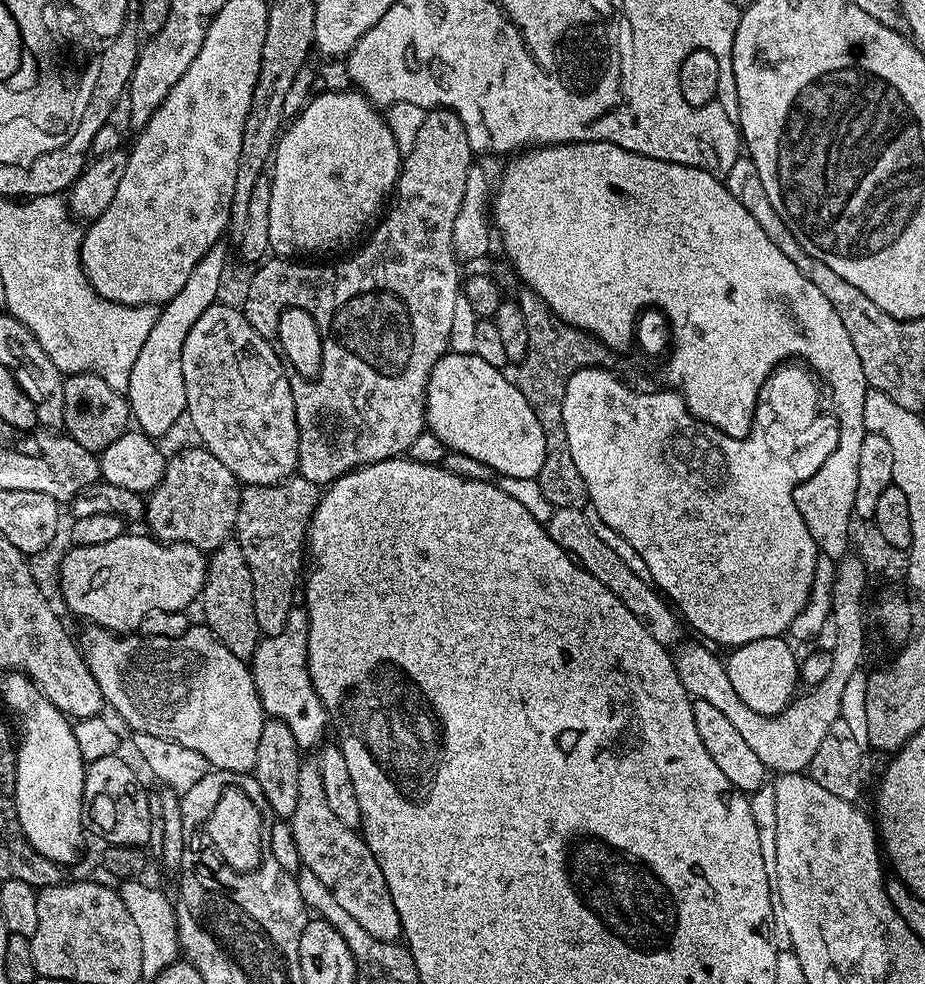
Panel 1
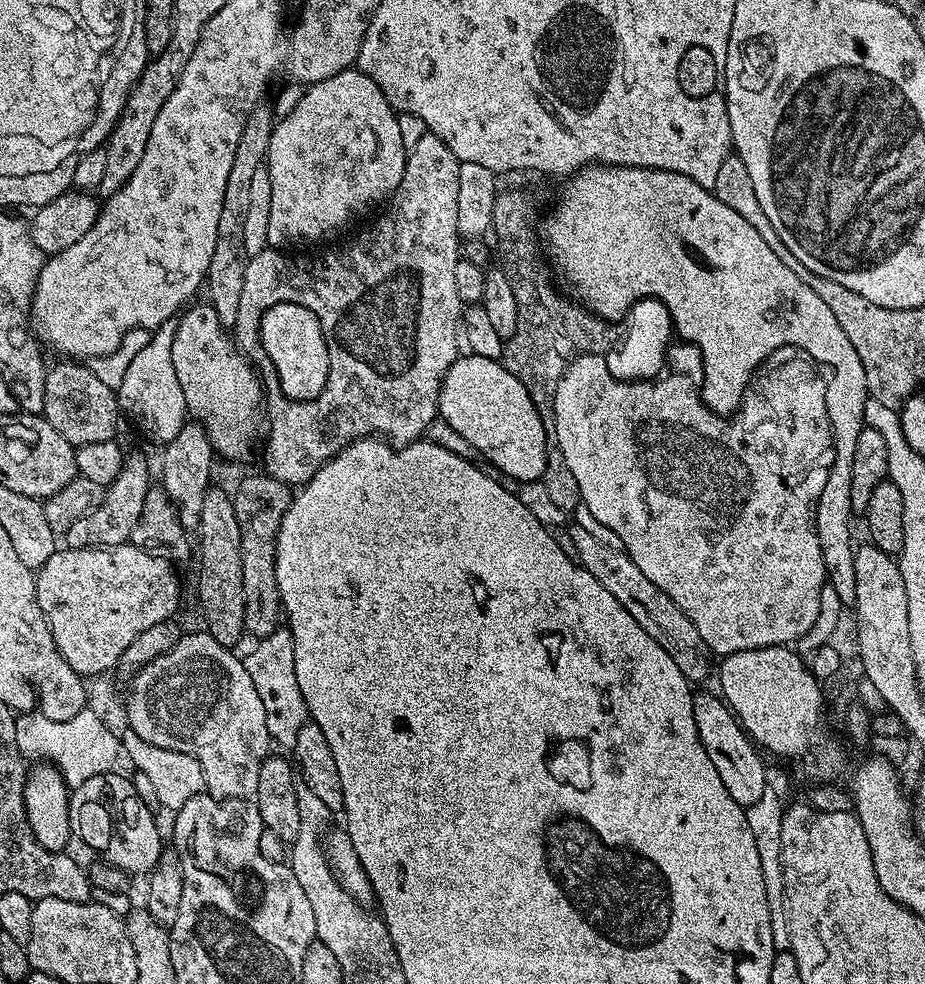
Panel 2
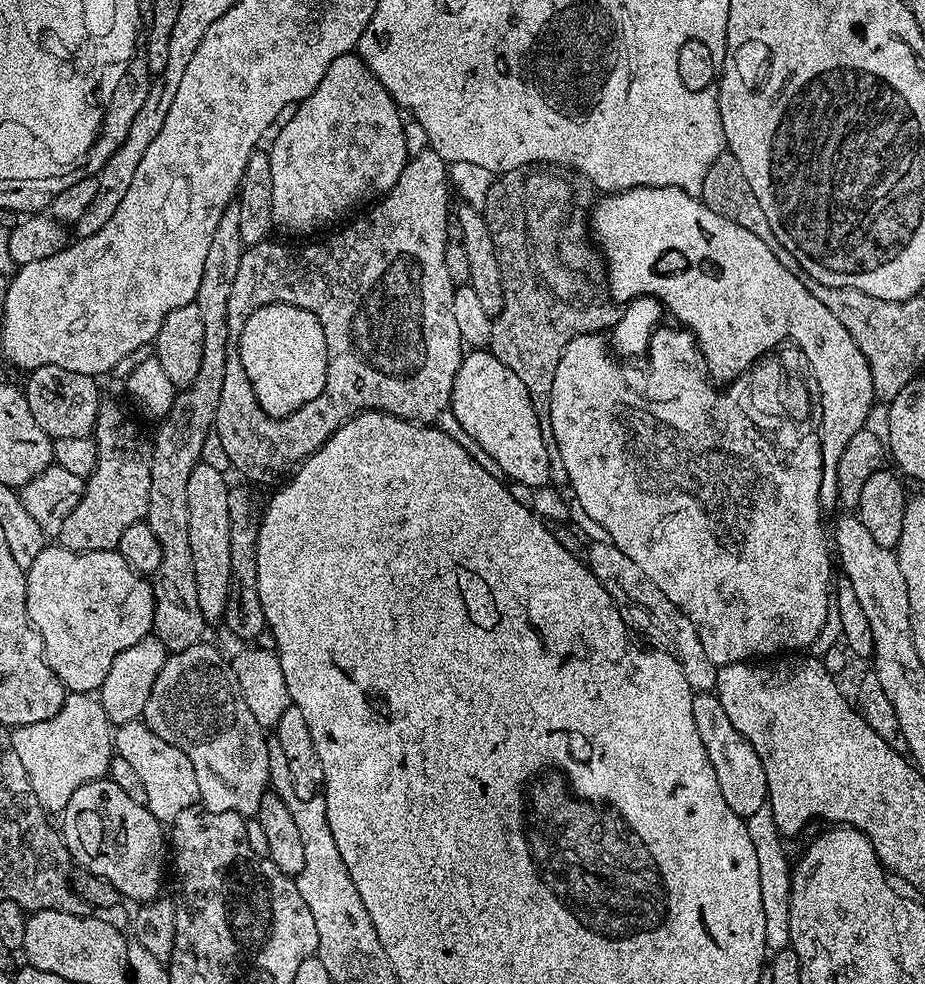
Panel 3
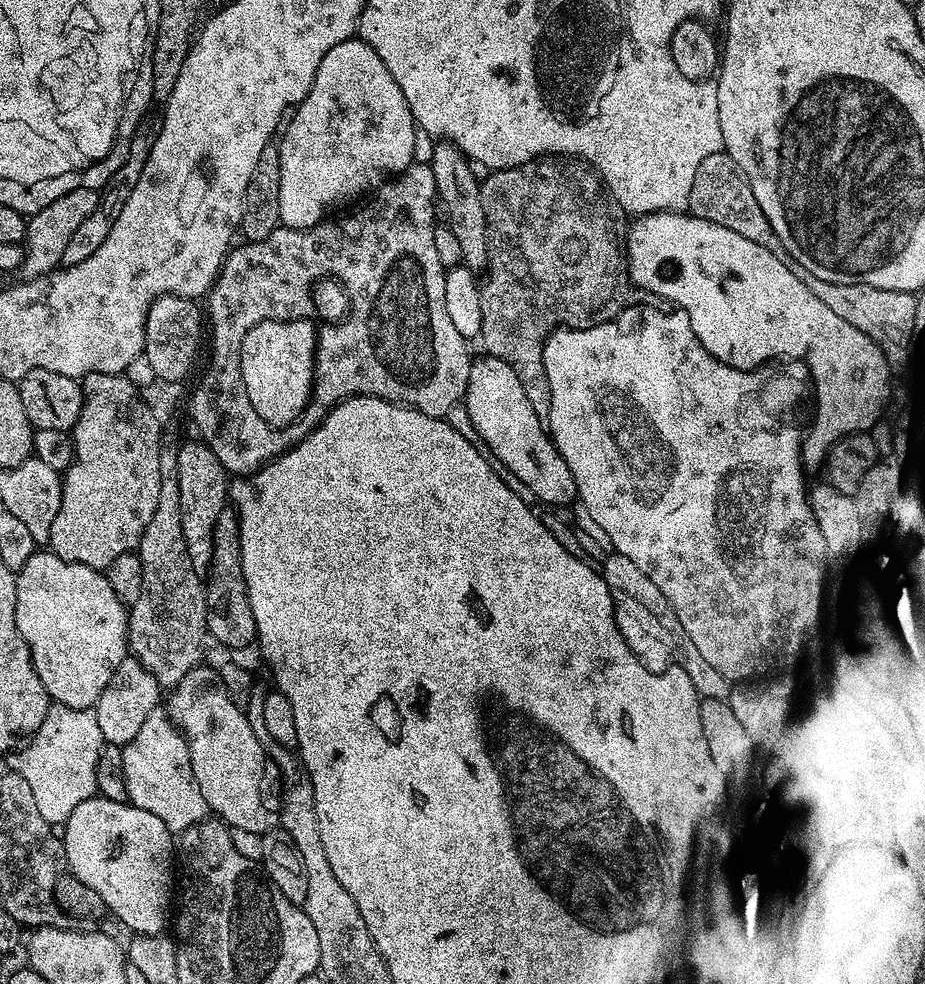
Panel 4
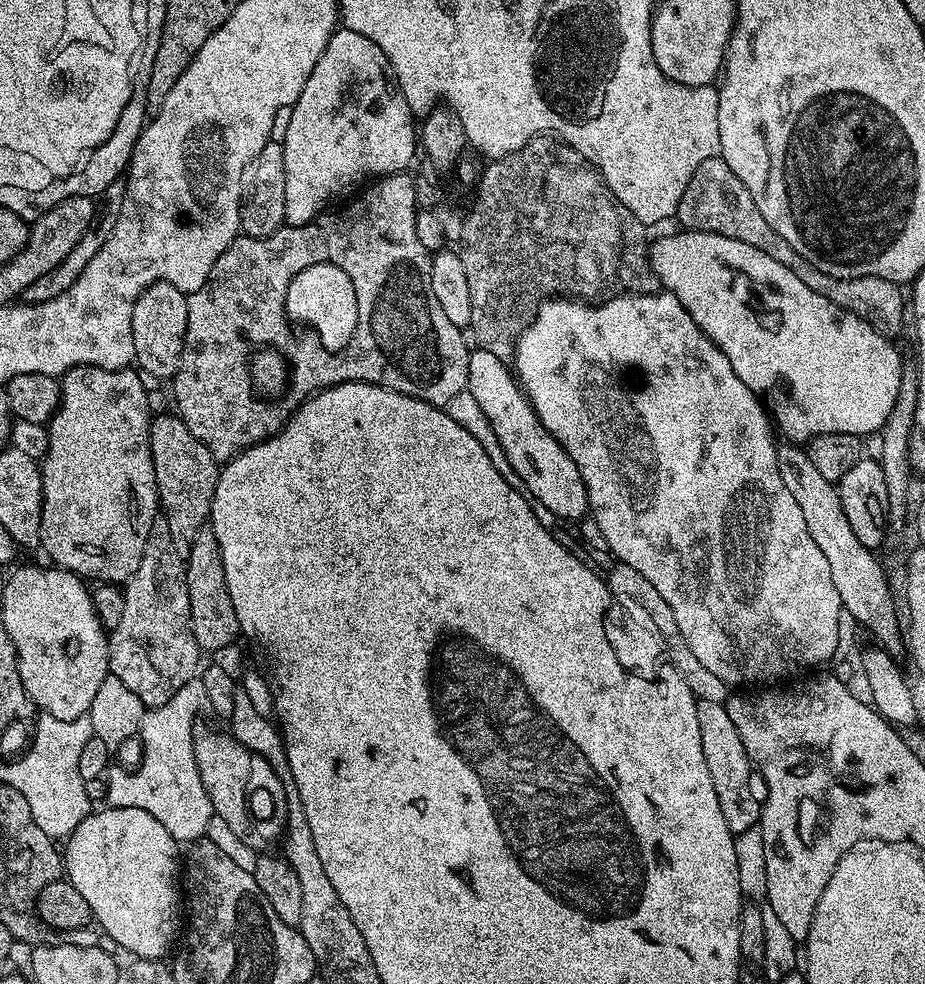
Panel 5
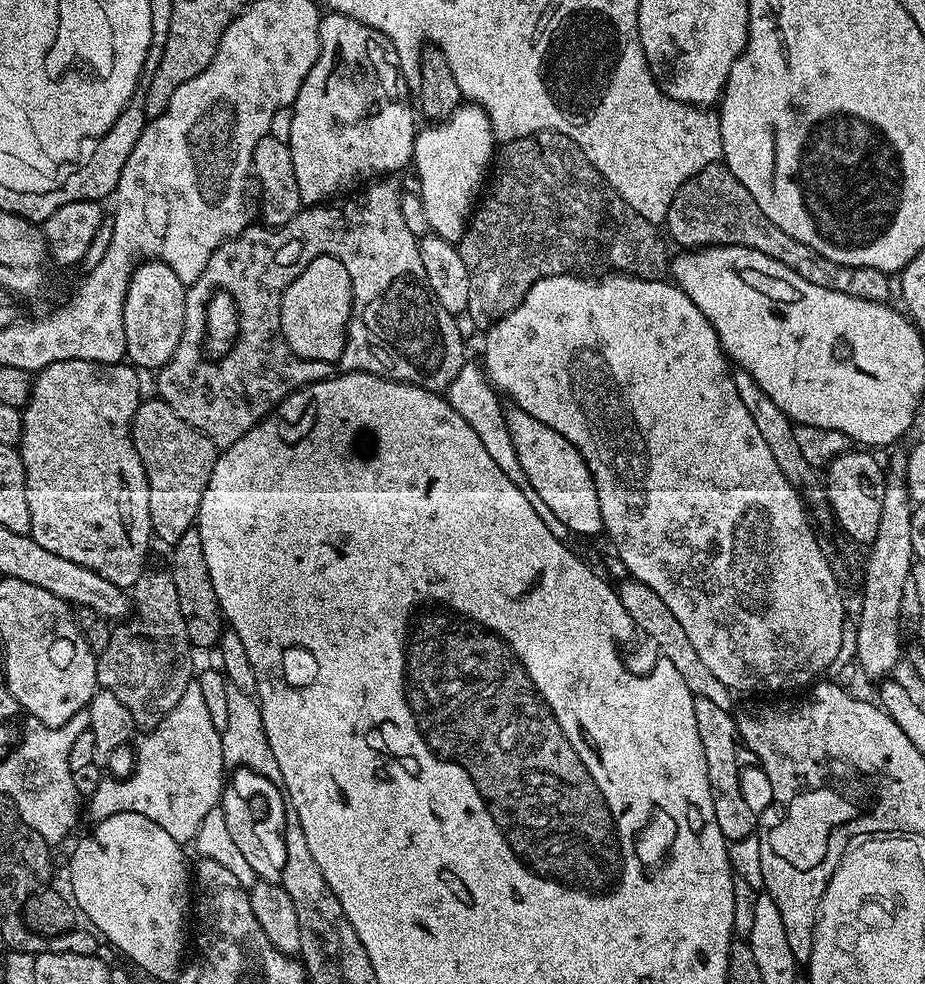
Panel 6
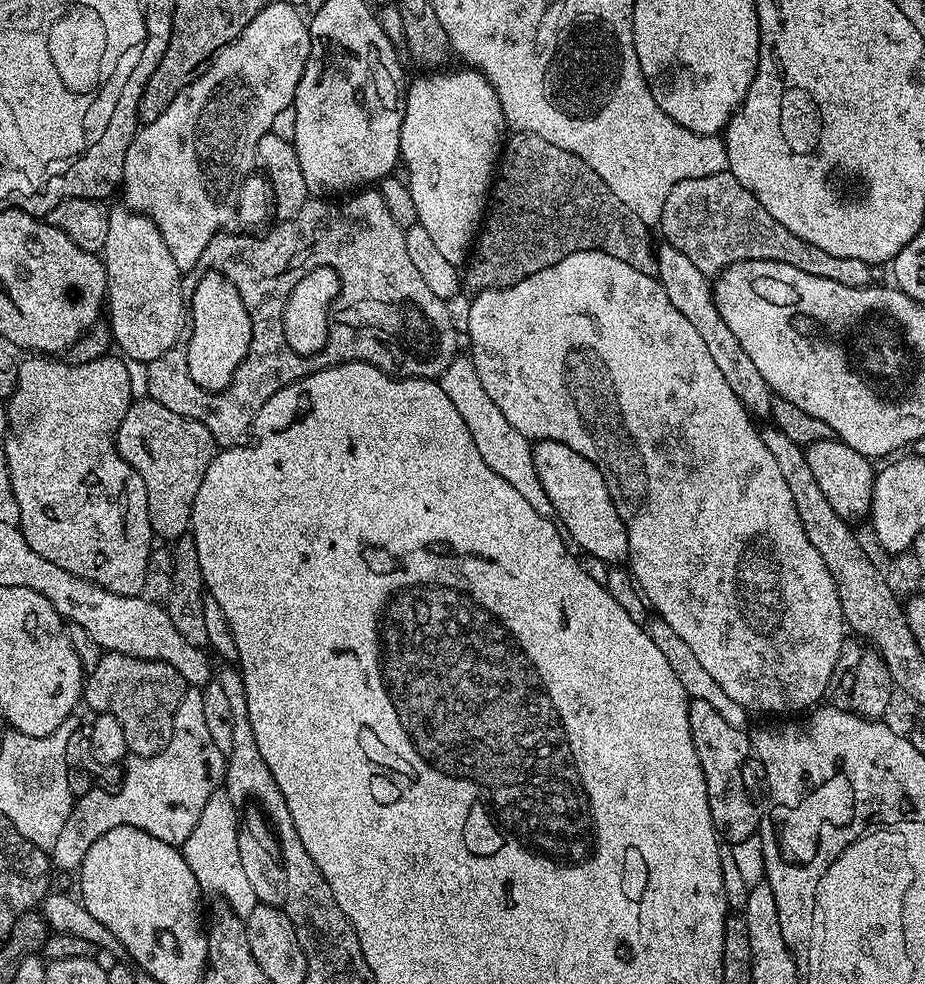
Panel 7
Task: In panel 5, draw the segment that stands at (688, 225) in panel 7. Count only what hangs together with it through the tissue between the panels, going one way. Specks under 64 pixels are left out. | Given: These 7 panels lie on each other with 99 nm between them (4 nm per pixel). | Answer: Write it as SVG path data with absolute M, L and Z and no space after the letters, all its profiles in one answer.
M719 155L702 162L698 170L690 174L690 182L686 182L686 190L682 190L682 202L678 202L674 220L675 223L680 223L677 225L681 229L722 234L726 238L746 242L746 246L754 246L754 250L762 250L762 254L770 254L774 262L782 262L786 270L794 270L794 274L798 274L798 278L802 278L810 290L822 294L844 311L858 314L858 318L870 322L870 326L879 332L893 334L904 324L906 296L905 293L904 296L900 293L901 285L877 276L834 278L810 266L810 262L806 262L806 258L802 258L802 254L798 254L798 250L794 250L794 246L790 246L790 242L786 242L786 238L782 238L782 234L778 234L778 230L774 230L766 218L762 218L762 210L758 210L758 205L754 203L750 190L746 190L742 178L738 178L738 174L734 174L734 170L730 170L730 166L726 166Z

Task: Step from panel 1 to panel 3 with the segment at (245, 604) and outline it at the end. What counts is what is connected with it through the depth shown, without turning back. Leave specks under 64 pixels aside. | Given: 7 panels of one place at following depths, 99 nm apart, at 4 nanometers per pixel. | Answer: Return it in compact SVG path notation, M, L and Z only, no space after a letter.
M201 462L190 474L190 486L186 486L186 502L190 510L188 537L190 558L194 562L194 574L198 582L198 606L202 606L205 621L223 621L232 596L232 559L230 558L230 481L212 464Z

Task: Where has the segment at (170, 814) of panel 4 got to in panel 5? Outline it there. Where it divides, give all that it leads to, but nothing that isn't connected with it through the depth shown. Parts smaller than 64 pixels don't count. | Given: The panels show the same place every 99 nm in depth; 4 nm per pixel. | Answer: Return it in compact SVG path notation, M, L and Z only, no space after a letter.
M172 746L166 750L164 760L168 764L164 768L148 768L148 764L138 764L136 772L127 772L124 768L109 767L106 773L108 780L108 800L109 808L133 808L134 810L146 810L166 830L177 842L195 842L208 831L208 823L212 821L214 815L212 803L206 794L206 786L202 786L202 778L199 776L194 780L193 766L184 766L182 758L182 748Z

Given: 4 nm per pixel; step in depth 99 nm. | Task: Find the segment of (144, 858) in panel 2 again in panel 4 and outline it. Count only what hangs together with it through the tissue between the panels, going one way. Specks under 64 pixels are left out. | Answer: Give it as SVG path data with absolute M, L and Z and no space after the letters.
M97 794L86 798L86 802L80 803L79 806L74 806L74 814L70 814L70 818L64 821L62 825L62 839L64 842L64 859L67 871L74 873L78 878L82 878L82 882L86 882L86 886L91 886L101 896L102 902L106 902L108 912L111 915L116 915L129 928L129 933L142 936L159 936L165 931L164 923L167 920L169 923L170 920L170 912L168 916L168 903L171 900L173 903L174 900L174 888L172 892L172 848L174 852L174 834L166 826L166 822L162 822L162 818L157 818L156 815L150 814L150 810L142 810L138 806L127 802L114 802L110 798Z

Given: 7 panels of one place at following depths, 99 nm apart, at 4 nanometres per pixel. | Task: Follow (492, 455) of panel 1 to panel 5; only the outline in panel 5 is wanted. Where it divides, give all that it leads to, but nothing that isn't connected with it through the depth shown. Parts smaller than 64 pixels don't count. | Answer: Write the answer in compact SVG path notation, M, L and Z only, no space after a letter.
M476 348L468 357L466 391L474 394L482 414L486 414L486 422L490 422L523 491L533 501L546 506L556 516L557 521L579 522L585 519L590 509L588 491L582 482L582 474L578 474L578 466L574 466L574 458L566 454L564 447L536 418L532 403L525 396L524 389L520 387L513 369L505 361L490 354L490 350Z

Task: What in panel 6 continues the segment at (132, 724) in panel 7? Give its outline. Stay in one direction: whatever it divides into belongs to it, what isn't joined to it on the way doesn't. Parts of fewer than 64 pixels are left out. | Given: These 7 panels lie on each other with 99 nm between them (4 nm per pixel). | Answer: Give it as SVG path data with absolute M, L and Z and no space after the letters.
M146 570L138 578L136 585L130 589L130 599L135 611L140 611L140 621L129 628L113 627L110 646L106 646L106 650L98 653L96 658L96 683L103 691L114 694L114 698L118 698L118 702L122 702L126 710L130 710L137 729L151 730L167 718L174 710L174 706L178 706L178 698L182 698L186 686L193 683L194 649L186 634L186 618L182 618L182 606L178 606L178 590L174 590L171 571Z

